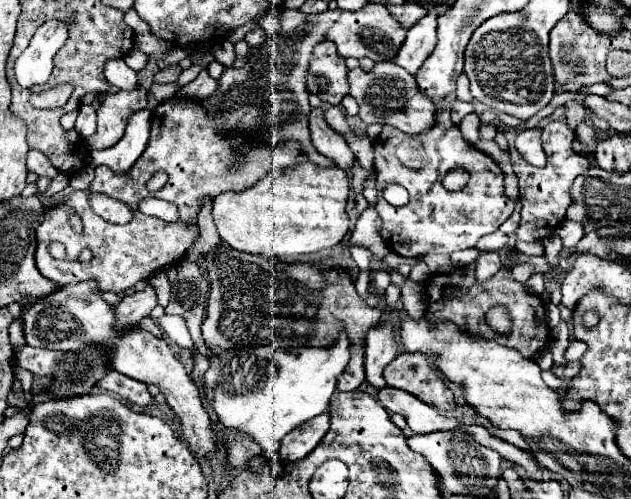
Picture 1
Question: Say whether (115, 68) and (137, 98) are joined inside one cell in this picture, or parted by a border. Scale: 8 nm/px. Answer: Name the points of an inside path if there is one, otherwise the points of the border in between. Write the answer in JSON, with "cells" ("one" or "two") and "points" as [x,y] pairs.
{"cells":"two","points":[[120,90],[128,92],[134,90],[134,87],[137,87],[137,82],[139,79],[137,72]]}

